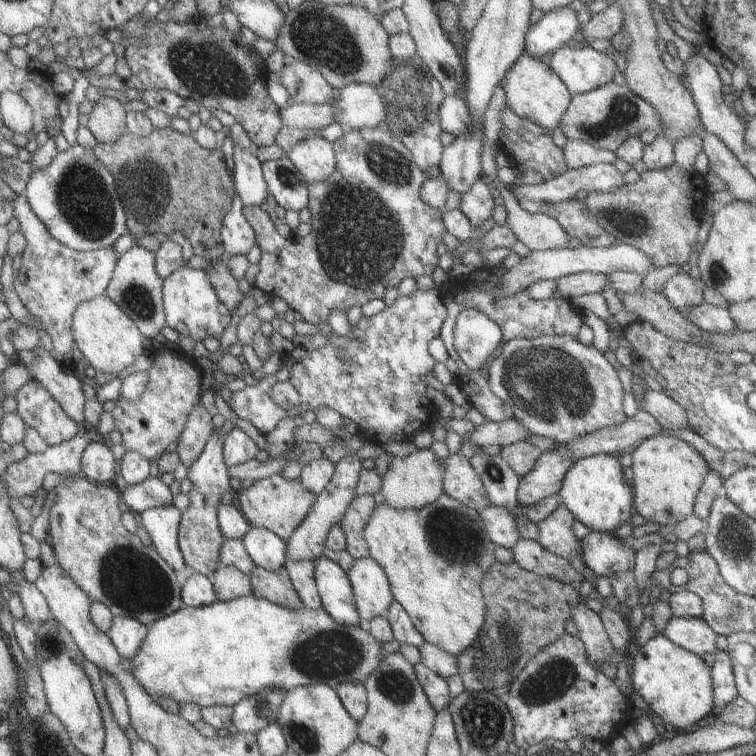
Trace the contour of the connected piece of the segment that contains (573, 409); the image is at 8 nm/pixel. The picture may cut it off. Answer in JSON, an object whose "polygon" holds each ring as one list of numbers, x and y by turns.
{"polygon":[[571,334,542,335,535,339,514,337,503,341,487,364,487,386,491,394,511,408,513,420,530,434,567,442,597,430,616,426,625,420,622,410,623,390,614,368,590,345,584,345]]}

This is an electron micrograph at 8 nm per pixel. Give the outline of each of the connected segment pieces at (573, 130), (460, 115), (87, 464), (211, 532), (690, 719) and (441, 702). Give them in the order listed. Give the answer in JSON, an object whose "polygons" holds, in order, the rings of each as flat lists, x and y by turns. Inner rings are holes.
{"polygons":[[[612,81,589,92,571,96,569,106,565,108,559,122,559,129,568,140,579,140,594,148,613,152,627,138,638,137,648,129,657,133,657,130,661,130,659,126,657,112,653,112,647,102,633,96,625,84,619,86]],[[455,95,443,96,443,100,439,102,435,114,437,114,442,132,449,133,453,137,471,130,469,110,465,108,465,104,463,104,460,97,458,98]],[[106,440,87,444,79,456,78,474,98,484,117,480,117,464,109,449]],[[215,428,211,430,205,446,197,459,187,469,187,479,191,482,191,490,189,490,189,504,182,511,181,519,178,525,177,544,185,567,191,569,194,573,202,576,209,576,215,566,217,566,217,550,221,546,221,542,226,540,221,536,219,528,217,528,217,506,221,504,219,498,225,490,229,490,228,475,226,467,222,460,222,442,224,437,215,432]],[[662,634,653,636,641,647,633,648,630,659,631,688,647,704,655,716,673,726,673,733,685,733,697,727,697,721,713,708,710,668,703,660,671,644]],[[420,663,413,665,413,672,417,684,421,686,421,690,425,694,425,700,429,702,429,706,435,712,439,712,447,707,450,701,447,680,439,678,437,674,433,674,431,670,427,670]]]}

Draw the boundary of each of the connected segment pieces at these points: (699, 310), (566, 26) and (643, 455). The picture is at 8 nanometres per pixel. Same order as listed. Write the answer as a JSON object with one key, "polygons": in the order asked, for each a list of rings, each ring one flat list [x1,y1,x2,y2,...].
{"polygons":[[[704,302,695,308,681,310,681,315,695,328,707,334,729,334,737,330,725,309]],[[569,7,551,10,525,32,523,54,538,58,565,46,577,30,577,13]],[[657,434,628,452,631,456,631,508,646,522,675,525,693,511,693,498,710,472,705,460,687,442]]]}

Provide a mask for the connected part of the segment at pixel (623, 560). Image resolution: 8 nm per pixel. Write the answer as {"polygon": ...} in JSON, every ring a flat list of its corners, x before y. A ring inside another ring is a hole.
{"polygon":[[591,530,578,541,585,573,593,579,633,569,636,551,621,546,613,534]]}

